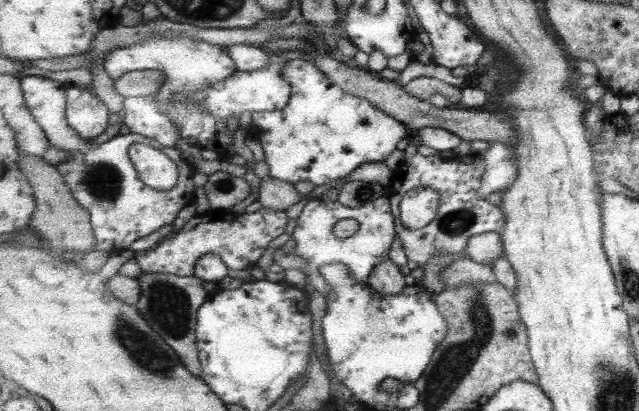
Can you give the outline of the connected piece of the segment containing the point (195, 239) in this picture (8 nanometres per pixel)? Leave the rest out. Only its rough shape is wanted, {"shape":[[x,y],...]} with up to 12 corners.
{"shape":[[282,210],[195,214],[135,260],[194,276],[206,254],[255,266],[289,224]]}

